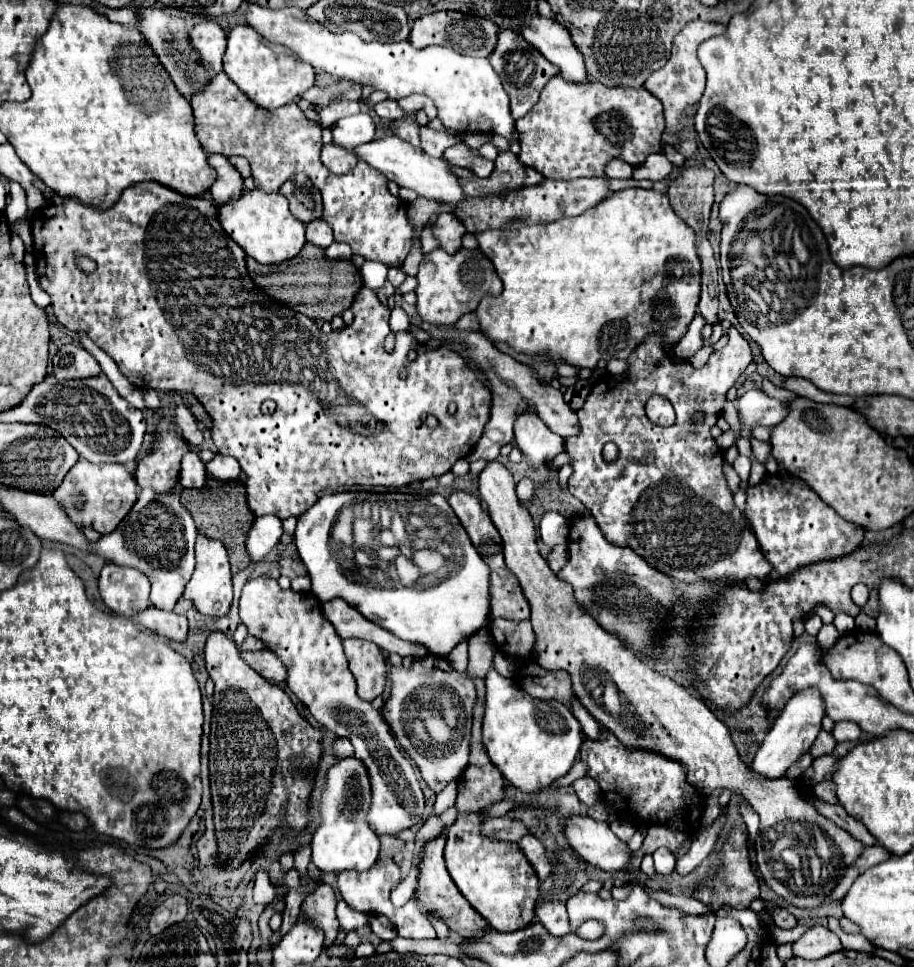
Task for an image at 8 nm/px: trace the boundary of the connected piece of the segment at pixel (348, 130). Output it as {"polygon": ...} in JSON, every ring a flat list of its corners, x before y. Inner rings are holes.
{"polygon":[[358,113,352,117,340,119,332,127,334,143,338,143,344,149,354,149,362,143,368,143,374,139,374,121,368,113]]}

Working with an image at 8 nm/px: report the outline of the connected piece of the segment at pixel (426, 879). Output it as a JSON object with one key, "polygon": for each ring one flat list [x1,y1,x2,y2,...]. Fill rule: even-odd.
{"polygon":[[440,833,438,837,430,839,424,845,422,851,422,861,420,861,420,873,418,873,418,883,416,883,416,899,420,903,424,903,426,913,436,913,440,919,446,921,448,929,452,933,458,933,464,941,468,939,478,939,486,933,492,931,492,927,484,921,484,917,480,917,478,911,474,911,474,907,464,899,464,895,458,891,456,883,452,881,446,865,444,865,444,845,446,845,446,833]]}

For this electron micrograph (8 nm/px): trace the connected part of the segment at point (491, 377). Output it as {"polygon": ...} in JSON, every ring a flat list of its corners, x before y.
{"polygon":[[452,329,448,333,448,339,458,339,466,351,468,351,468,357,472,363,478,365,478,369,486,375,486,379,490,381,490,387,492,387,492,417,488,421,488,425,484,427,484,435,482,439,478,441,478,445,474,447,474,451,468,455,470,461,476,461,476,459,486,459,486,461,494,461,498,455,500,455,500,449,502,445,510,443,514,433,512,433,512,425,518,417,518,413,526,411,526,409,534,409,538,413,538,417,558,435,562,435,564,439,572,437,572,435,578,435,578,417,576,413,564,403,562,399,562,393,554,387,544,387,540,385,534,369,530,365,524,365,524,363,518,363,516,359,512,359,510,355,498,351,492,341,488,337,484,337,482,333,474,333,474,331,458,331,458,329]]}

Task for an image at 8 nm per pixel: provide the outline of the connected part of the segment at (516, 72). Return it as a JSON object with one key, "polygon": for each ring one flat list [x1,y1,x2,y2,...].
{"polygon":[[502,31,498,35,496,51,490,55,490,65,500,75,502,85,510,95,510,107,512,107,514,119,520,119,522,115,526,115,536,105,538,95,542,87,550,81,550,77,560,73,556,65,552,65,536,47,532,47,522,35,516,35,514,31]]}

